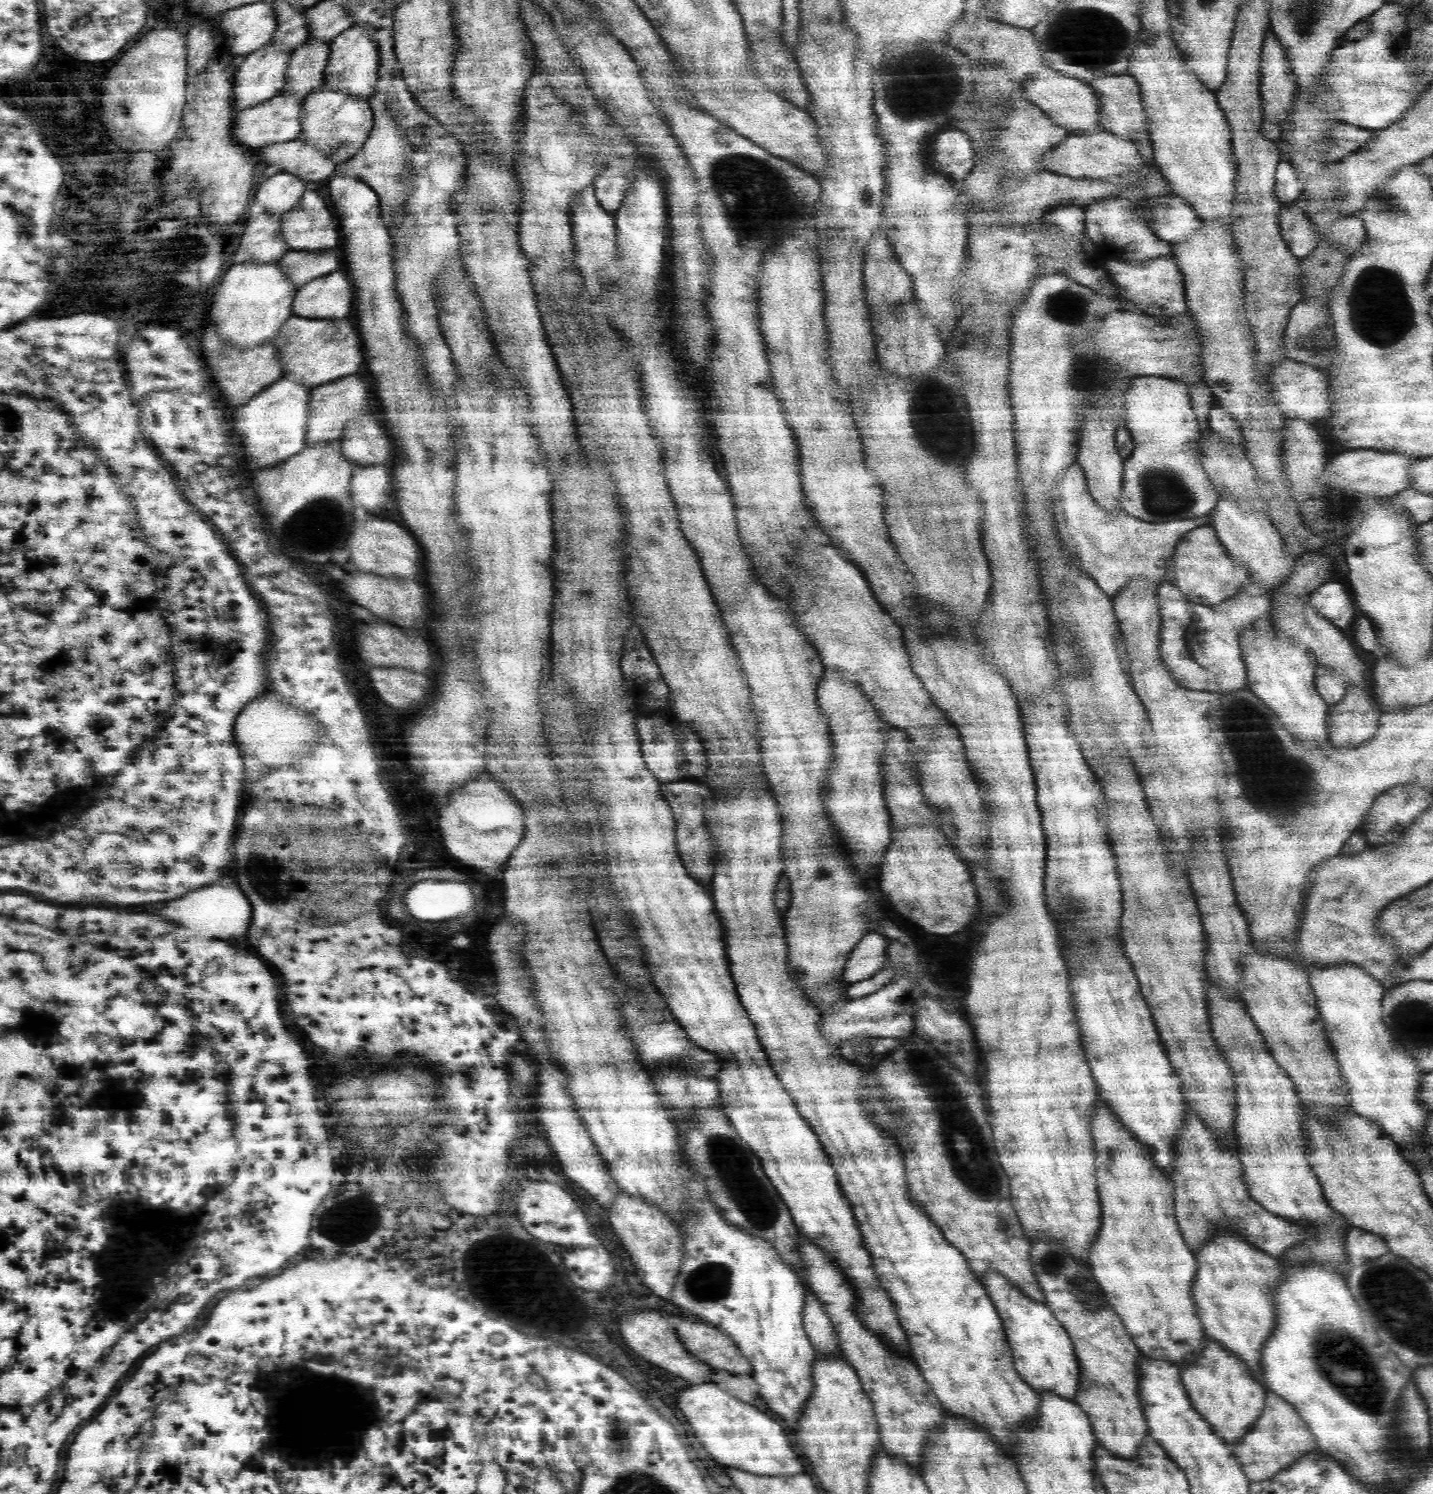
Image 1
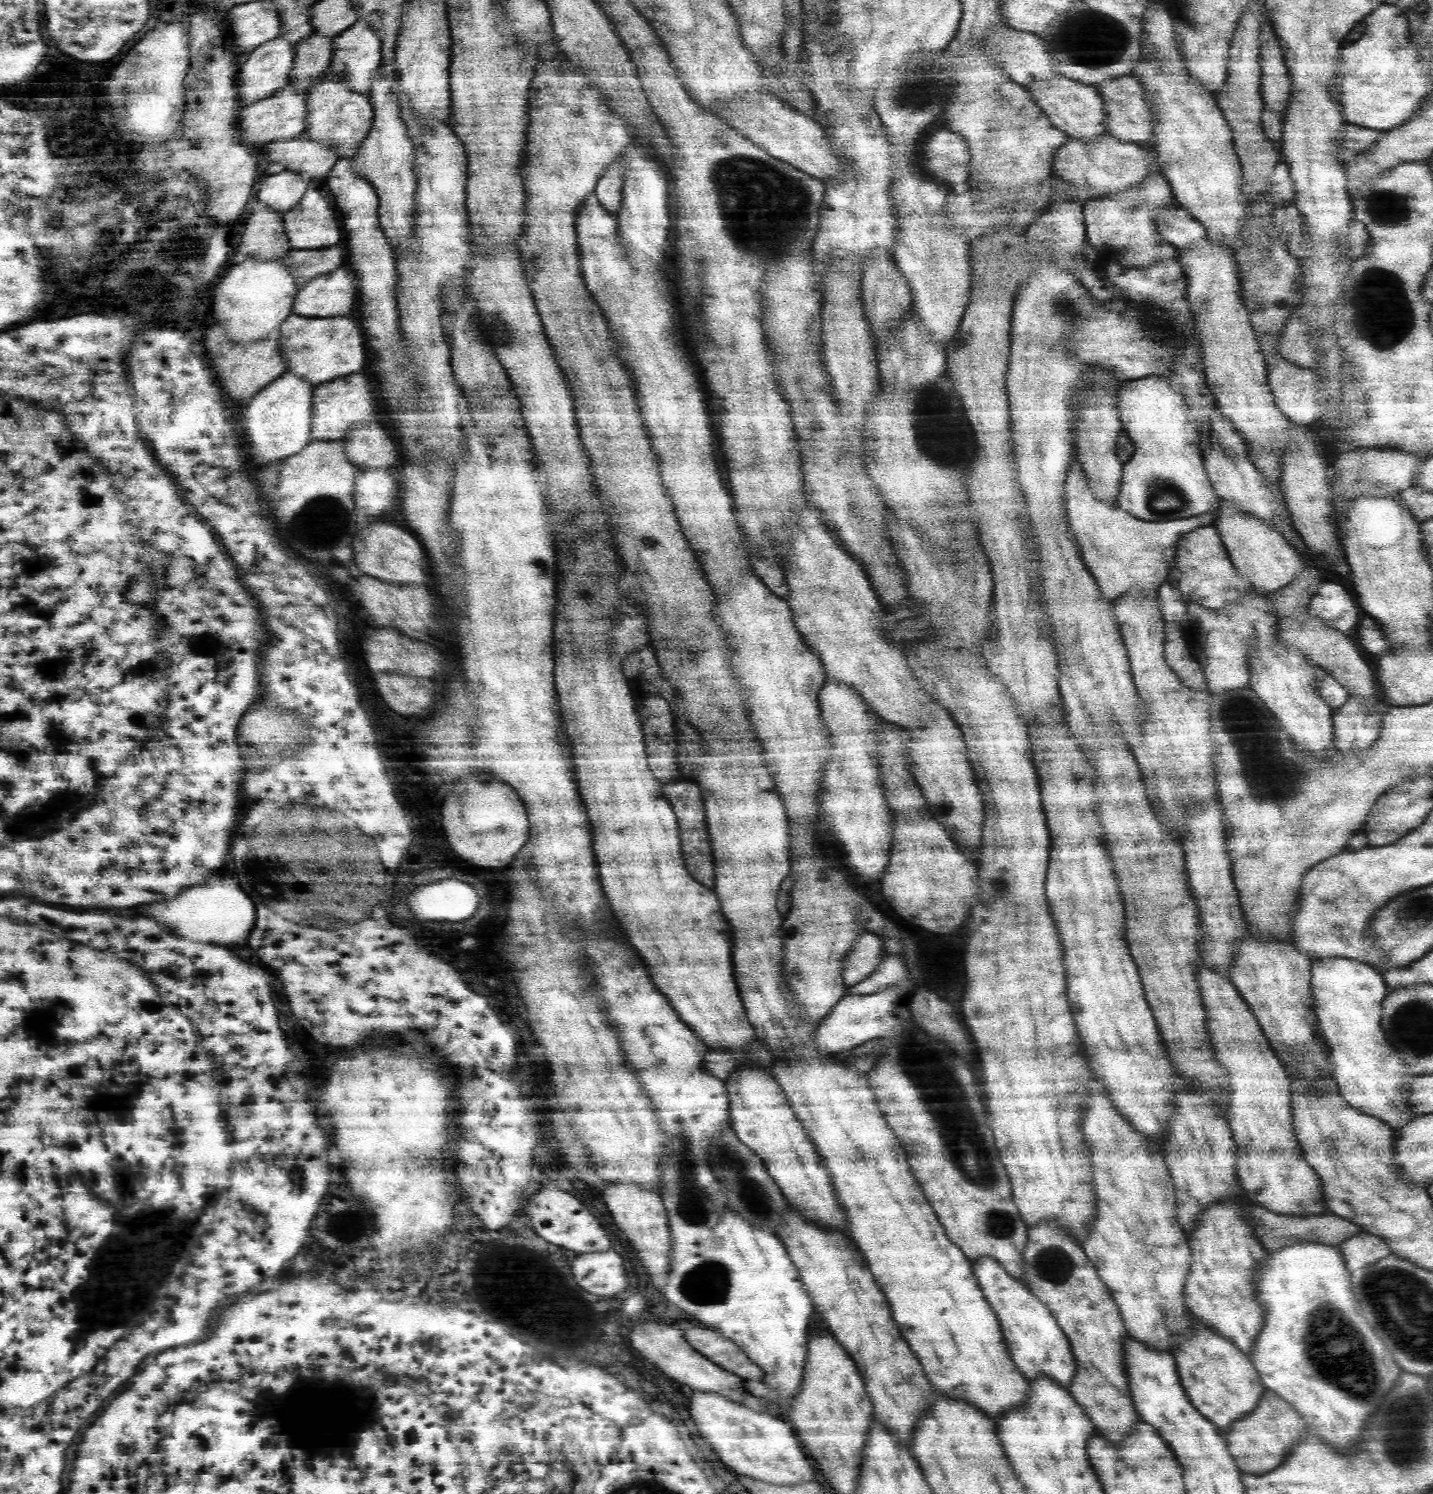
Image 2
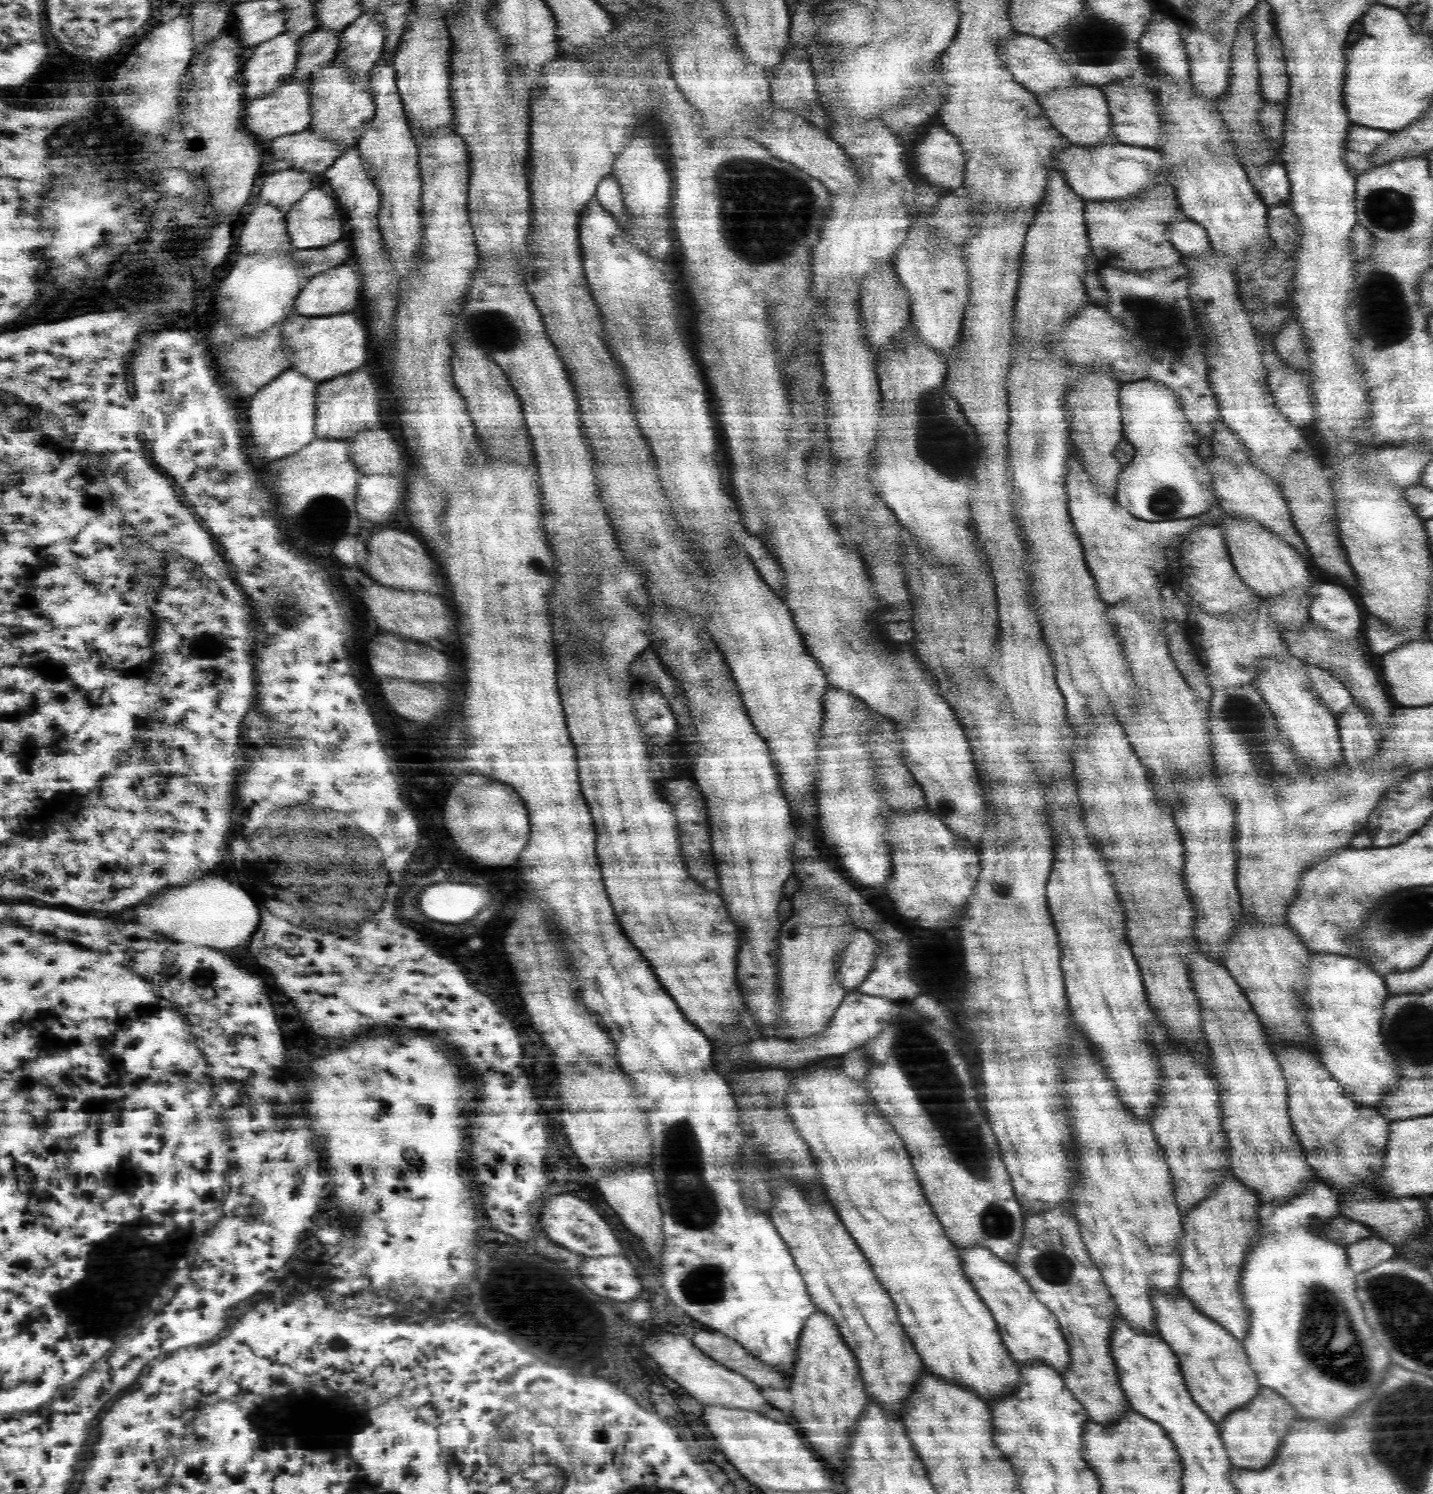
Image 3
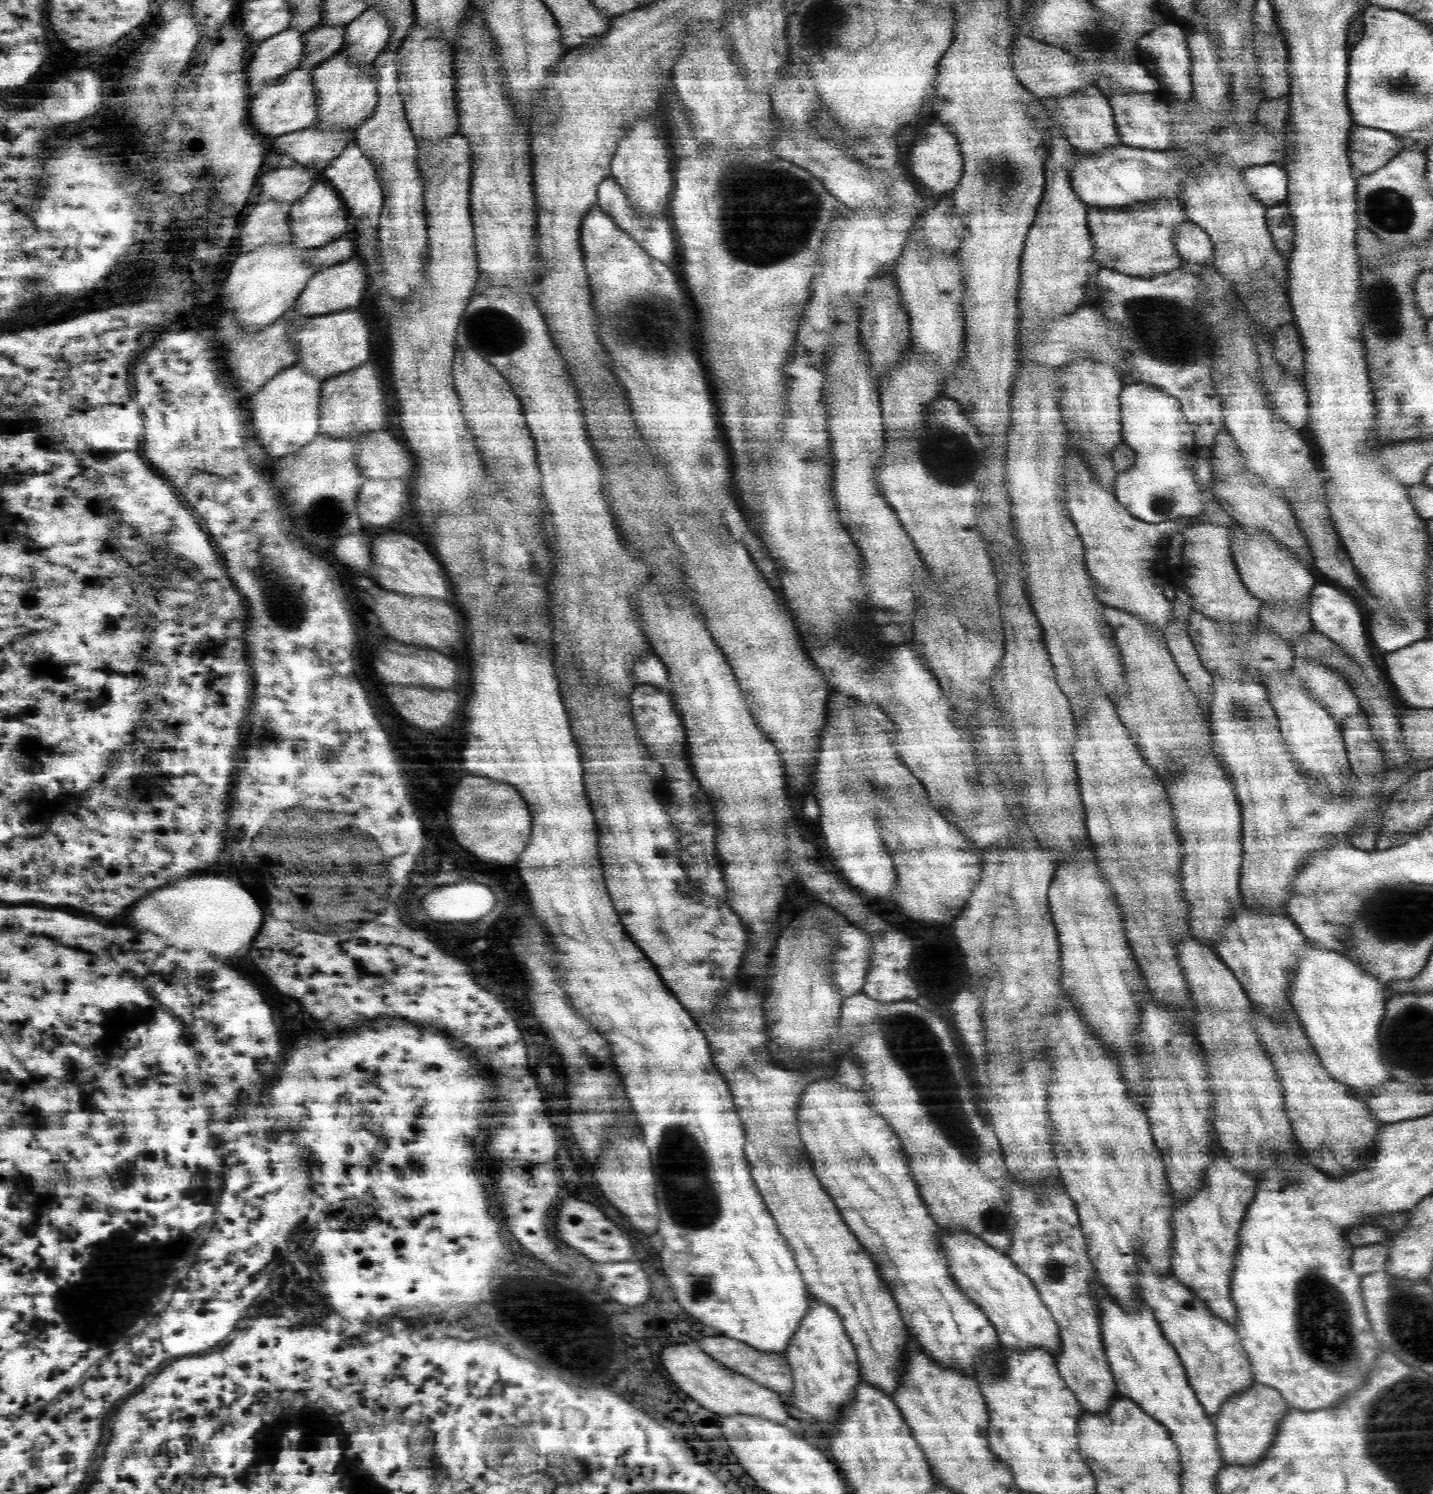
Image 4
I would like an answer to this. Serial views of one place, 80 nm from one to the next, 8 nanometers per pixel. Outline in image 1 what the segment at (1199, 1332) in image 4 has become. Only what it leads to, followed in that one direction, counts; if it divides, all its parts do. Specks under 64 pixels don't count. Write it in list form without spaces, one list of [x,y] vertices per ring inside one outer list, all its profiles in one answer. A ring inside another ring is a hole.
[[[1210,1342],[1196,1362],[1180,1369],[1182,1382],[1186,1390],[1190,1390],[1189,1399],[1193,1407],[1204,1416],[1204,1420],[1225,1444],[1234,1446],[1254,1430],[1257,1418],[1264,1413],[1268,1389],[1252,1378],[1242,1360]]]

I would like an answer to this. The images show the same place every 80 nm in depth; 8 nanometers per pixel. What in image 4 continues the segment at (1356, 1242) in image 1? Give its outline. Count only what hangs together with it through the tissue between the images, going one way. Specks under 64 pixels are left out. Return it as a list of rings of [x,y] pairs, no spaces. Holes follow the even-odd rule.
[[[1374,1243],[1369,1246],[1356,1247],[1352,1249],[1351,1270],[1360,1278],[1364,1275],[1373,1274],[1375,1271],[1382,1271],[1389,1261],[1387,1244]]]

